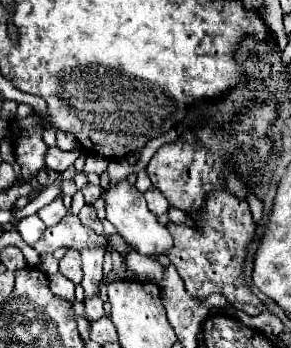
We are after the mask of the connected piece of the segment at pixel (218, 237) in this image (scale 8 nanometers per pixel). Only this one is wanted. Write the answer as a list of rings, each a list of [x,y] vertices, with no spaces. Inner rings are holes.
[[[212,191],[208,195],[204,211],[200,215],[194,215],[194,221],[198,229],[168,223],[168,229],[174,235],[174,247],[166,255],[184,279],[186,291],[194,299],[206,299],[208,295],[220,293],[238,311],[244,311],[248,315],[264,313],[266,305],[252,293],[244,277],[248,249],[256,241],[256,223],[252,221],[248,203],[234,197],[230,191]]]

